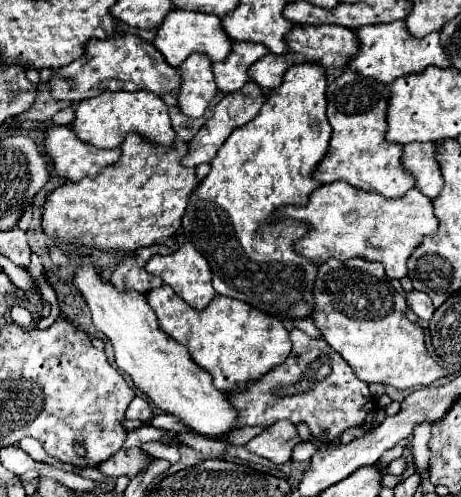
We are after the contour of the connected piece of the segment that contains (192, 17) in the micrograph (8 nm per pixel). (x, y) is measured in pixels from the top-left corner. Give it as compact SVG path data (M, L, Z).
M173 9L161 23L161 27L157 29L155 41L153 41L155 49L163 53L165 61L171 67L181 65L191 53L203 53L207 55L211 61L221 61L229 55L231 49L231 39L227 39L227 35L221 29L221 21L219 17L207 15L207 13L199 13L199 11L181 11L181 9Z

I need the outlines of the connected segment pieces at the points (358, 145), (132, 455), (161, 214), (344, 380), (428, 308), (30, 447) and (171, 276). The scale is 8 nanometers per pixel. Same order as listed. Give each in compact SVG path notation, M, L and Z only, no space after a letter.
M347 69L327 87L327 119L333 127L333 135L327 155L311 175L315 181L333 183L341 179L365 191L375 189L385 197L405 195L413 187L411 175L403 173L403 167L399 167L399 151L403 147L383 139L387 129L387 99L387 85L359 79L359 75Z
M119 449L115 455L99 463L99 471L107 477L119 477L119 475L137 475L143 471L143 467L149 465L147 453L141 449Z
M131 133L121 143L121 157L117 163L103 167L97 177L87 177L77 183L67 181L65 185L57 187L47 201L43 203L43 231L47 237L57 239L59 243L91 247L105 253L133 253L147 245L167 245L175 231L181 227L181 217L187 205L191 191L197 187L195 169L181 167L181 159L187 153L185 143L175 143L173 147L163 145L149 145L143 137Z
M293 329L291 341L293 351L285 363L269 371L265 379L251 383L245 391L229 393L231 403L239 411L237 425L269 427L281 419L289 419L293 423L305 423L313 437L323 443L331 443L347 429L361 427L365 417L377 409L377 401L369 393L367 383L355 379L351 367L347 367L341 355L327 347L323 339L313 339L299 329Z
M409 291L409 293L405 295L405 301L407 301L407 307L409 307L417 317L421 317L421 319L425 319L425 321L431 319L435 307L433 307L431 297L429 297L427 293L423 293L423 291Z
M23 437L23 439L19 441L19 447L21 447L27 455L31 455L35 461L51 463L51 459L53 459L53 457L49 457L49 455L45 453L45 449L41 447L41 443L39 443L37 439L33 439L33 437Z
M183 243L175 253L171 255L153 255L147 263L145 263L145 271L151 275L159 275L163 279L163 283L167 283L169 287L173 287L173 291L187 301L189 307L193 309L205 309L209 305L209 301L217 295L213 285L211 285L211 267L207 263L207 259L203 259L203 255L199 255L199 251L191 245L191 243Z

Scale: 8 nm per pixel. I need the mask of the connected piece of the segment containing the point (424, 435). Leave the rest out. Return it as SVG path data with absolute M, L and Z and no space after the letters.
M423 423L415 427L413 437L411 437L411 447L413 447L413 465L417 473L425 473L429 467L429 437L431 437L431 423Z

